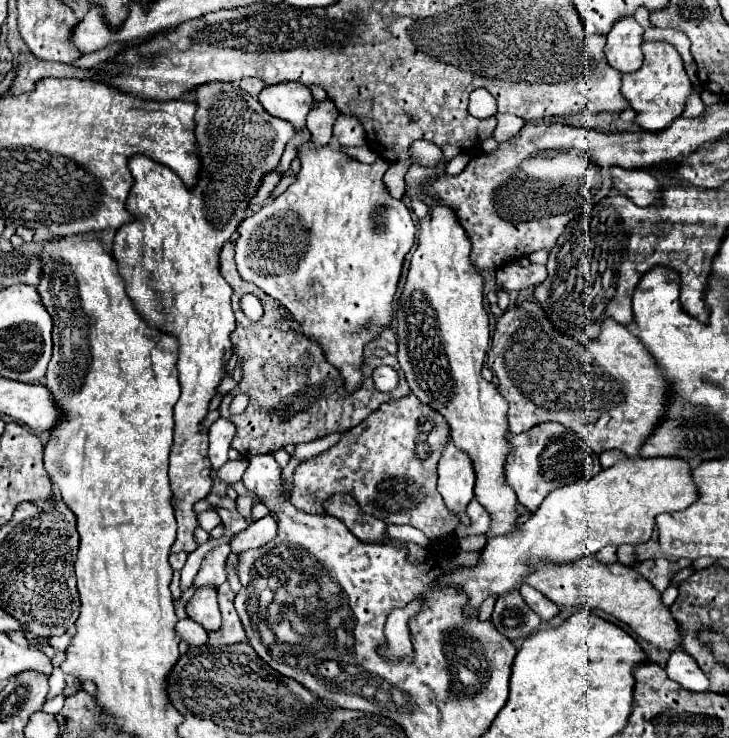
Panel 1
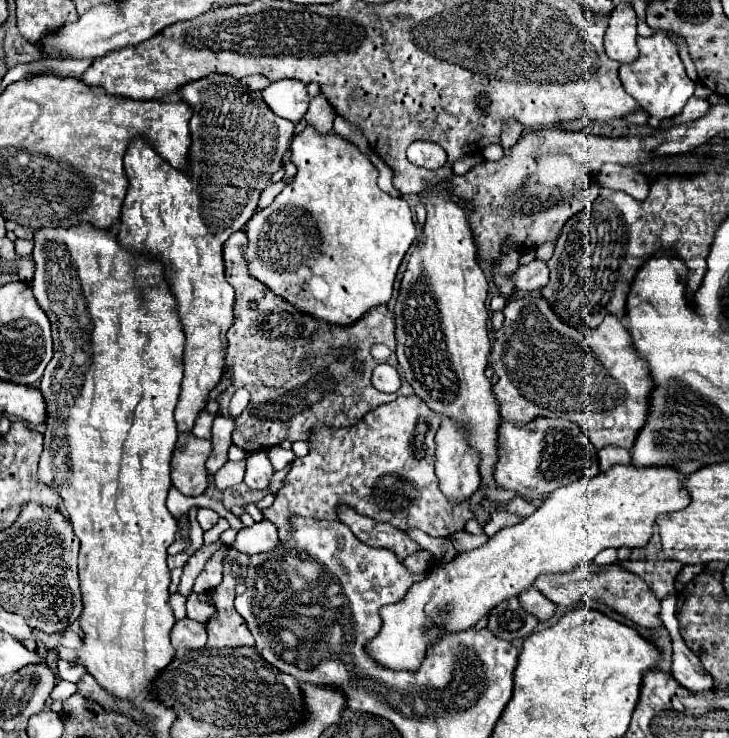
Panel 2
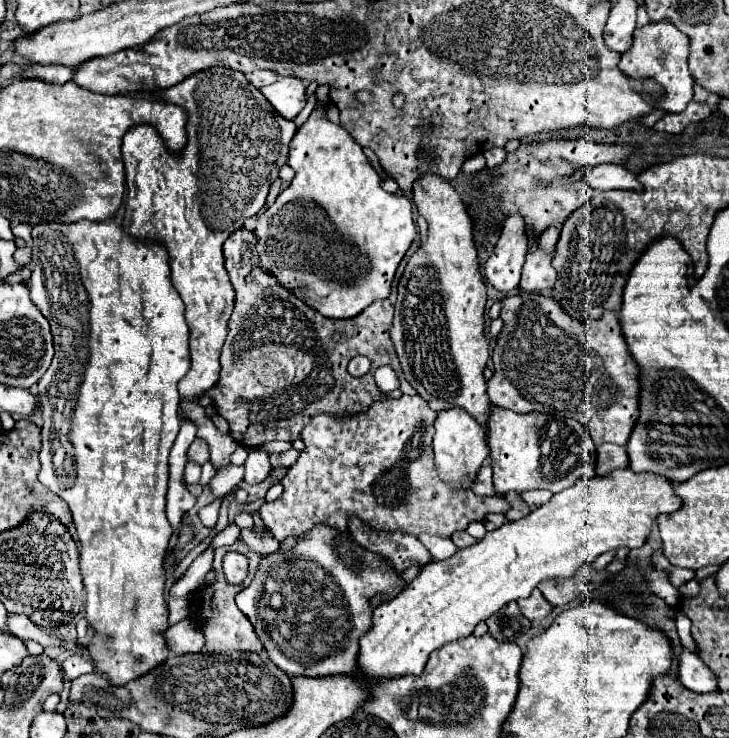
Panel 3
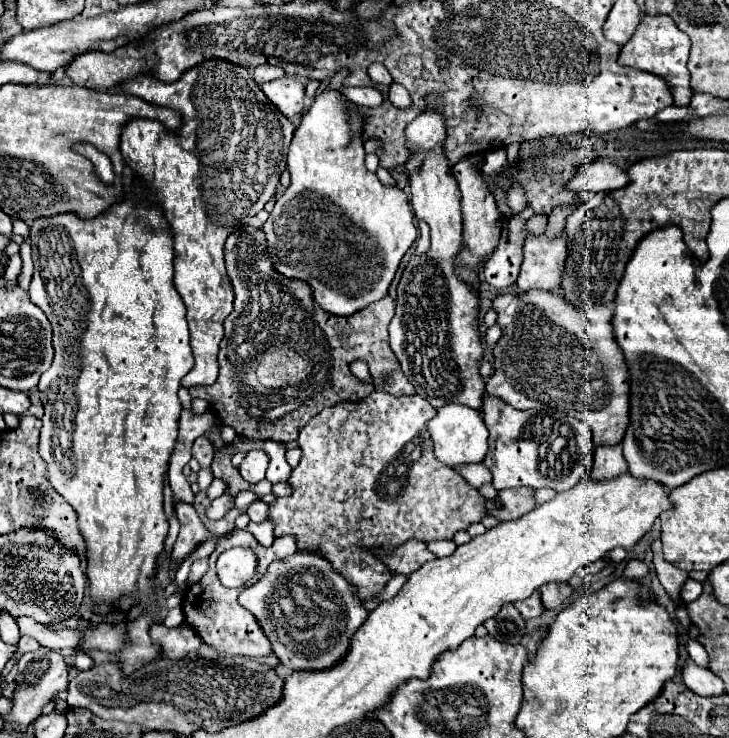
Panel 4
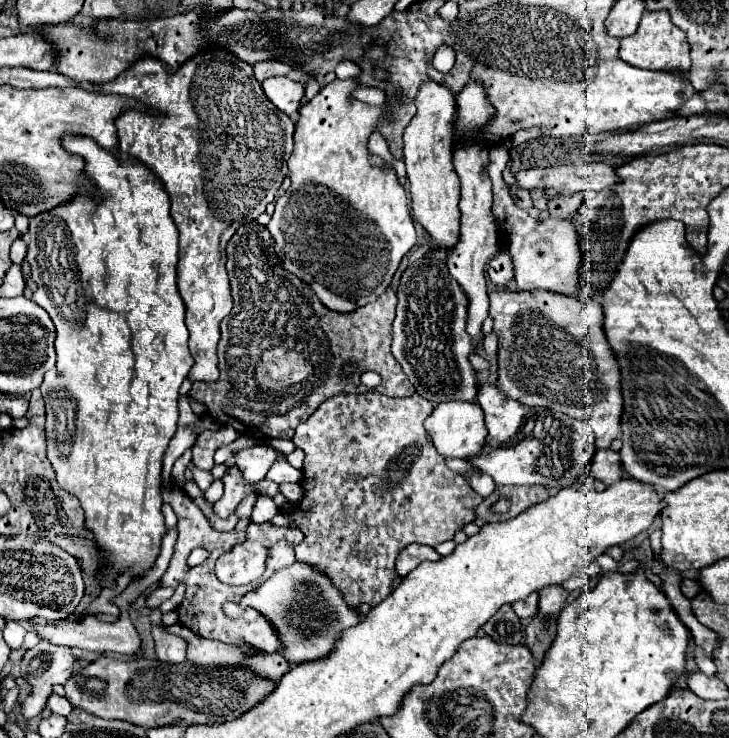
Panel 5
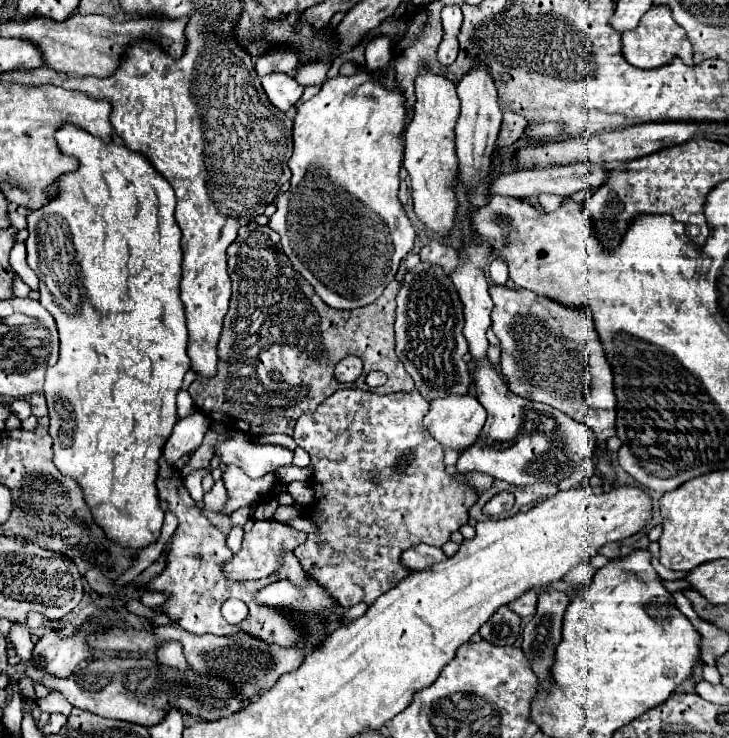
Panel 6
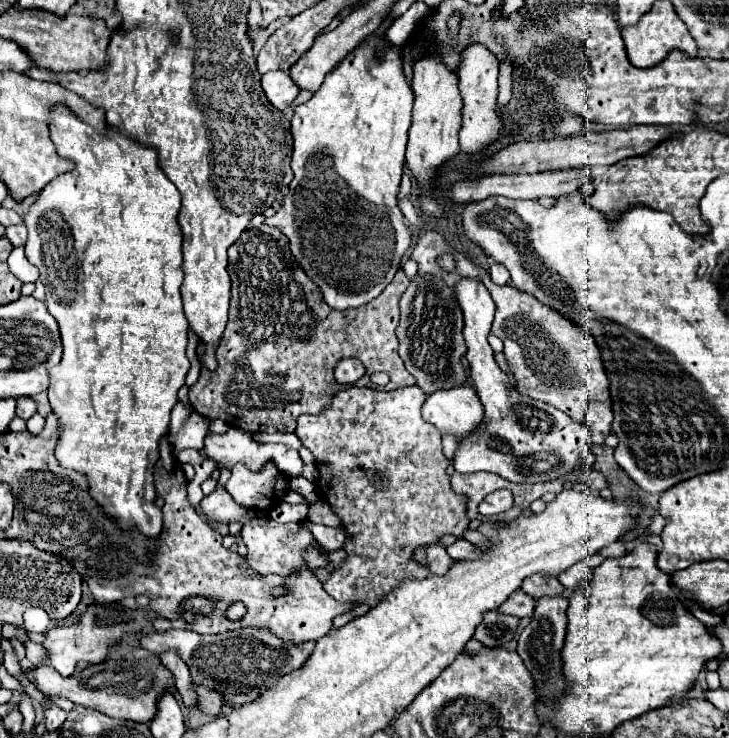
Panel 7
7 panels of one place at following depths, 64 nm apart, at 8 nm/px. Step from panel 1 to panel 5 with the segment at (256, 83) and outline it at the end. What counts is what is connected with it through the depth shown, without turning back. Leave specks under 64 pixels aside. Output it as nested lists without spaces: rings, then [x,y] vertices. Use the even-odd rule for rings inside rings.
[[[264,60],[260,64],[254,64],[254,76],[258,82],[270,78],[270,76],[286,76],[292,68],[288,64],[280,64],[280,60]]]

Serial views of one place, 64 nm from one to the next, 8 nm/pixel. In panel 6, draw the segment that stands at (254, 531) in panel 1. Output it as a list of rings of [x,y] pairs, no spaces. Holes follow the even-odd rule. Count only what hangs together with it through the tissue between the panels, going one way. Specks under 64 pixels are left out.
[[[271,498],[268,502],[262,502],[256,506],[253,513],[253,518],[255,520],[268,520],[272,518],[274,512],[278,508],[278,502],[275,498]]]

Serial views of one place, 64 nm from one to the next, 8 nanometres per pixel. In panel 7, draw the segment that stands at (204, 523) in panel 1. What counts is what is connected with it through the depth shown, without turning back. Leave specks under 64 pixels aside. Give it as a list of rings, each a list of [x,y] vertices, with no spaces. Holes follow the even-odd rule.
[[[268,462],[260,472],[252,472],[246,464],[236,464],[226,484],[230,496],[244,508],[270,510],[290,490],[290,478]]]

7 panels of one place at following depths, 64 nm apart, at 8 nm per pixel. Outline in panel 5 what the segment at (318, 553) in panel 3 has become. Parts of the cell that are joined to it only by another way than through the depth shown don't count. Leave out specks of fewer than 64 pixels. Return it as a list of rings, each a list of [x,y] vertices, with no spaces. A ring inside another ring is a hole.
[[[298,562],[276,572],[254,592],[248,592],[242,598],[242,604],[256,608],[264,616],[268,616],[268,620],[272,620],[284,642],[282,652],[292,664],[326,656],[332,650],[332,644],[340,636],[340,632],[356,626],[360,620],[356,610],[346,606],[340,592],[332,588],[332,582],[324,574]]]

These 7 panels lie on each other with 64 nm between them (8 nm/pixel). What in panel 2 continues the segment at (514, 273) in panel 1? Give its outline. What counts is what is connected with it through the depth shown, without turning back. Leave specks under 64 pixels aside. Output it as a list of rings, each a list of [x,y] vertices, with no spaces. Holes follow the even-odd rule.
[[[534,260],[530,264],[520,266],[514,276],[516,288],[526,290],[526,292],[542,290],[544,284],[548,284],[548,280],[550,280],[550,272],[548,272],[548,266],[544,260]]]

